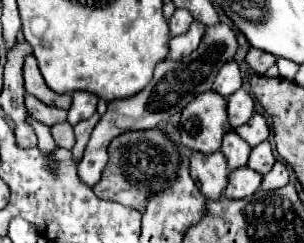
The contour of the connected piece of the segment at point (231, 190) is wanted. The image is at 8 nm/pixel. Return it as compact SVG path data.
M249 166L237 168L229 174L229 184L225 188L225 198L237 200L243 196L251 196L261 184L261 174L251 170Z

